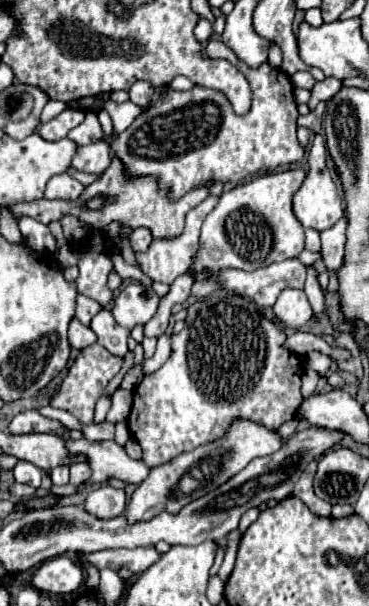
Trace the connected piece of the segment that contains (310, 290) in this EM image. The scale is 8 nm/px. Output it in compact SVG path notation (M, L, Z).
M307 266L307 282L305 282L305 294L313 306L313 312L319 316L323 312L323 304L325 304L325 294L317 282L317 270L315 266Z

